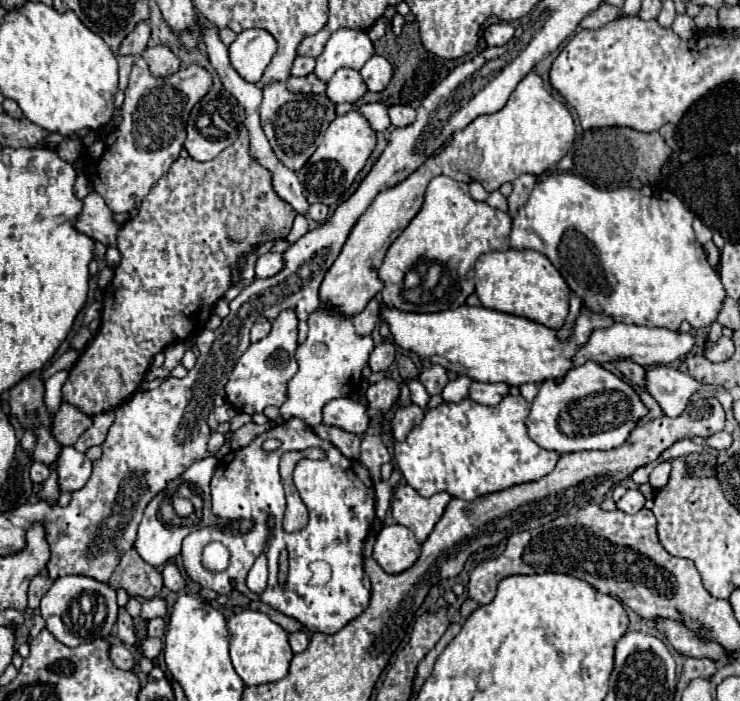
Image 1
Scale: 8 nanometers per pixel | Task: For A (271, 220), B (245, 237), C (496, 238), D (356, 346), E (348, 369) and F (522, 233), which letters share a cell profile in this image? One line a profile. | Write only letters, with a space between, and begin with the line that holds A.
A B
C
D E
F

